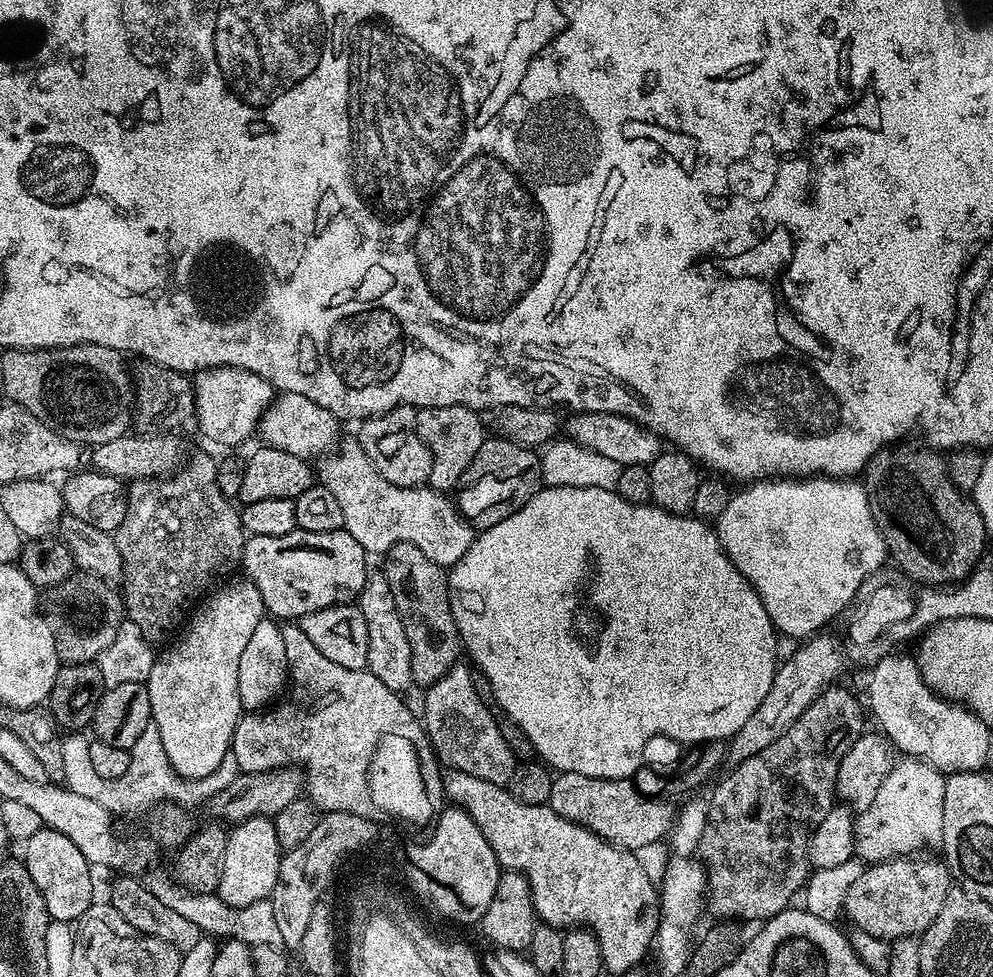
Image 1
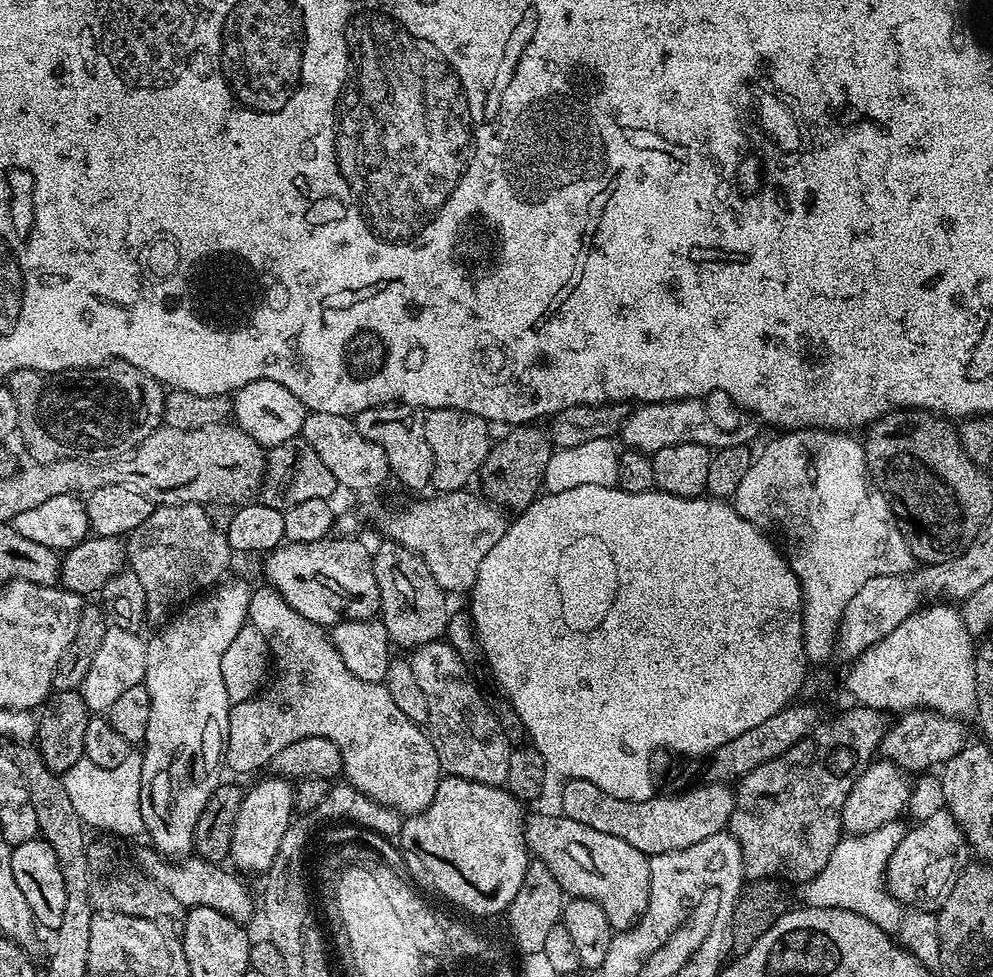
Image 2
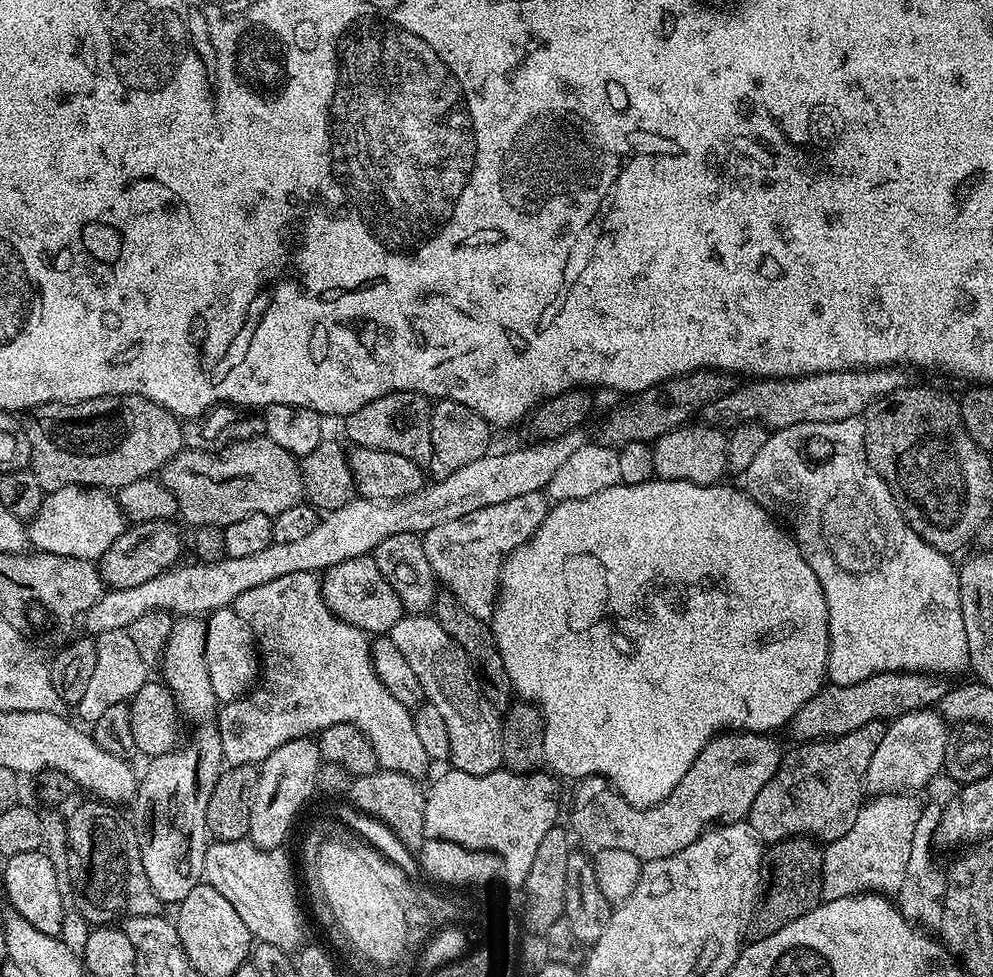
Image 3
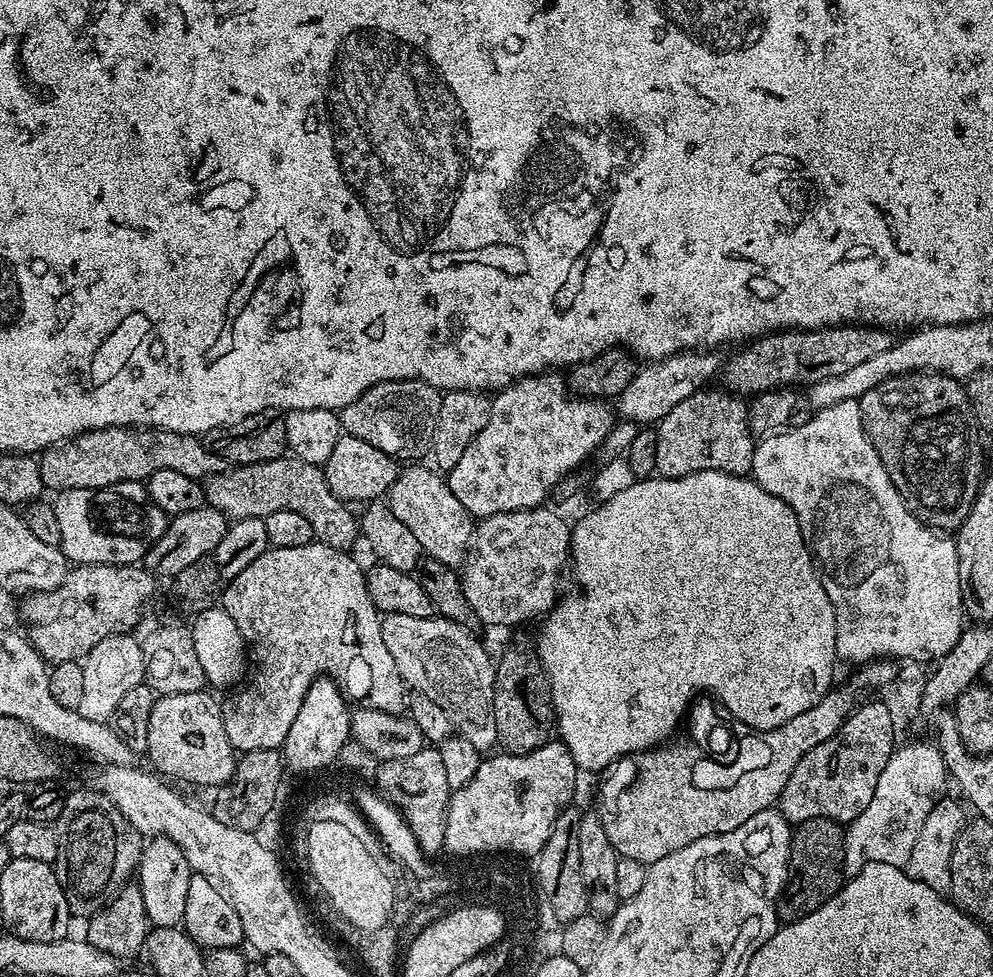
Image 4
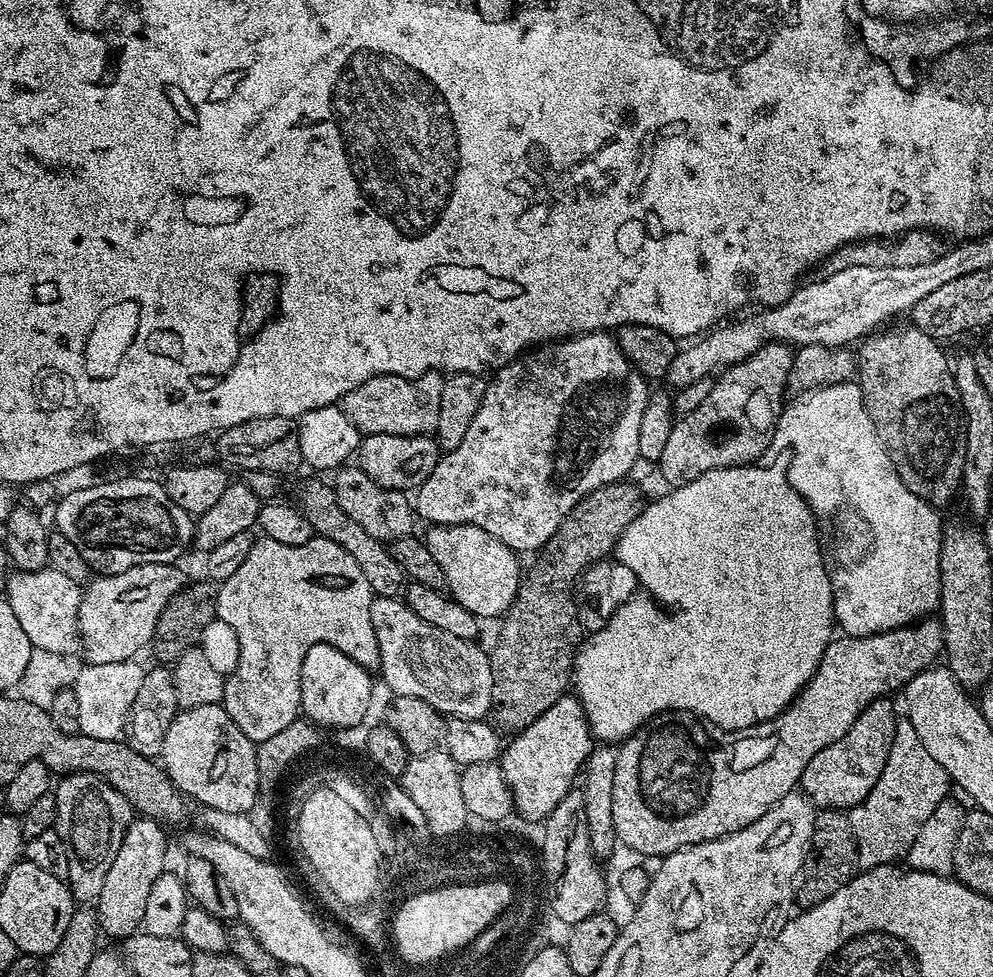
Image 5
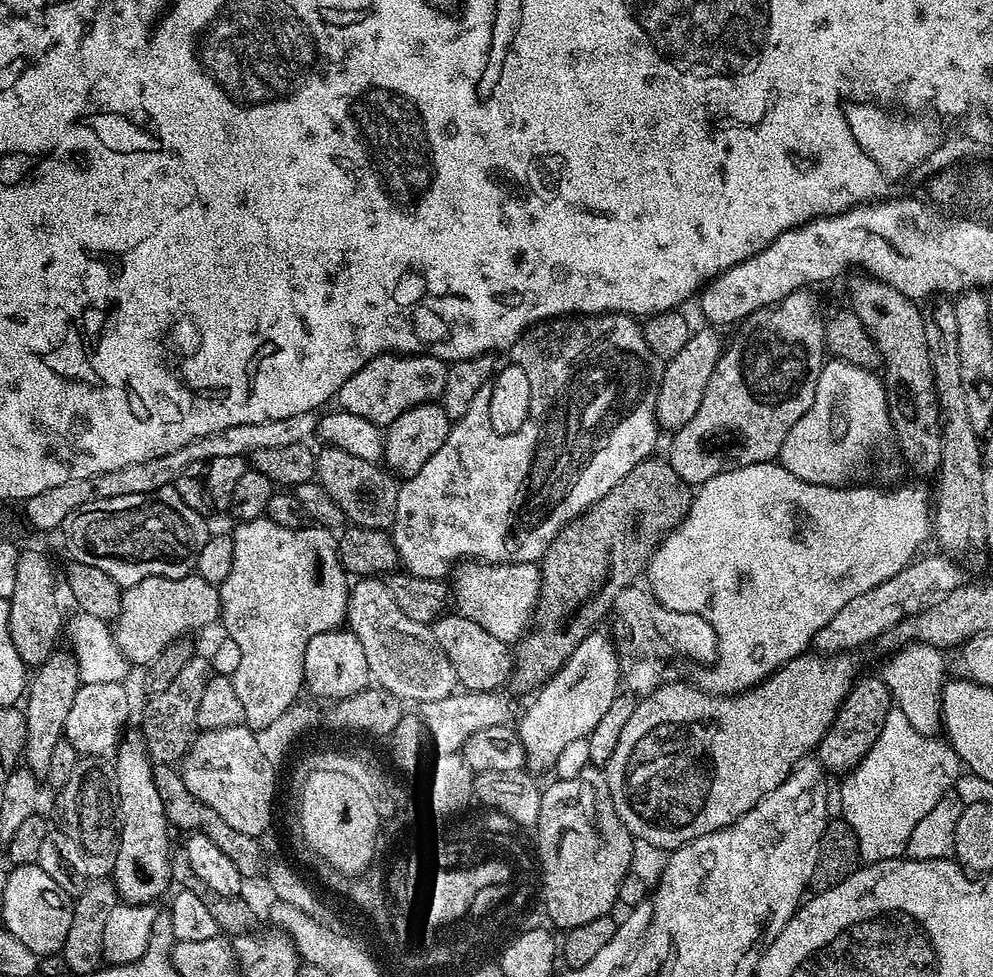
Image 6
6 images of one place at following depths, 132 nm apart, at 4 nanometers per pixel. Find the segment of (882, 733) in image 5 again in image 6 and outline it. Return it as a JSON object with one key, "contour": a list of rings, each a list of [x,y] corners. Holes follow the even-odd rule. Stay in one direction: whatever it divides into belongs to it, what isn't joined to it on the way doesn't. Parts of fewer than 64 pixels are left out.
{"contour":[[[861,675],[851,690],[846,694],[830,730],[822,738],[818,749],[818,759],[829,773],[847,774],[859,766],[862,758],[878,742],[882,726],[886,726],[886,714],[894,706],[891,690],[884,684],[879,675]]]}

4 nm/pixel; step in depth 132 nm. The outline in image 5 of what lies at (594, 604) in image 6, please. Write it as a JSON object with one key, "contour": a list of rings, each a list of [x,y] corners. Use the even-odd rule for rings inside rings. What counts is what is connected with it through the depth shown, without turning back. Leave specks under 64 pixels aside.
{"contour":[[[617,482],[604,484],[598,490],[581,498],[578,506],[574,506],[574,510],[570,510],[570,514],[566,514],[566,518],[560,523],[555,534],[544,543],[543,548],[539,549],[532,569],[529,572],[527,569],[523,573],[520,589],[516,592],[516,597],[512,599],[508,611],[499,621],[501,624],[500,629],[496,632],[496,641],[493,642],[492,648],[490,647],[488,652],[490,678],[492,679],[490,716],[495,727],[501,733],[521,732],[569,691],[576,650],[582,643],[582,618],[579,609],[576,610],[576,602],[572,598],[572,583],[575,580],[577,583],[581,574],[588,571],[589,565],[613,555],[620,535],[640,513],[642,507],[640,491],[641,489],[631,482]]]}

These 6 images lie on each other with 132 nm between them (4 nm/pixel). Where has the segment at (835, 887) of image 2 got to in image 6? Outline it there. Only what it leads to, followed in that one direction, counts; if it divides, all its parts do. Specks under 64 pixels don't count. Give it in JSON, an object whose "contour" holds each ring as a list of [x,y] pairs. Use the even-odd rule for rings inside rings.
{"contour":[[[893,706],[886,714],[886,726],[882,726],[878,742],[870,746],[866,758],[862,758],[859,766],[841,779],[844,781],[840,784],[839,815],[858,838],[861,861],[864,864],[877,864],[883,860],[901,859],[907,853],[914,826],[918,826],[921,818],[934,810],[934,802],[938,802],[938,798],[942,798],[945,792],[953,791],[961,775],[962,765],[954,749],[935,735],[927,736],[914,730],[902,710]]]}

